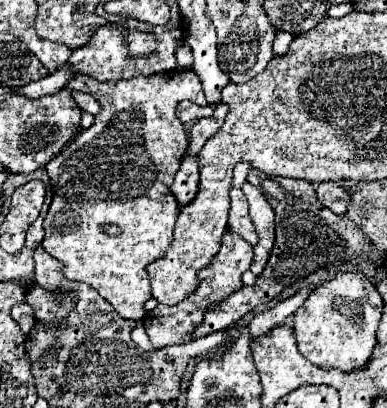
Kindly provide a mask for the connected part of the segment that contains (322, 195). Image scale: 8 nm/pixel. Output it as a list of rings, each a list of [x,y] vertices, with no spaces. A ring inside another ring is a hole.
[[[328,180],[328,182],[320,182],[316,188],[318,200],[330,208],[336,214],[346,214],[348,204],[350,204],[350,192],[344,188],[342,180]]]

